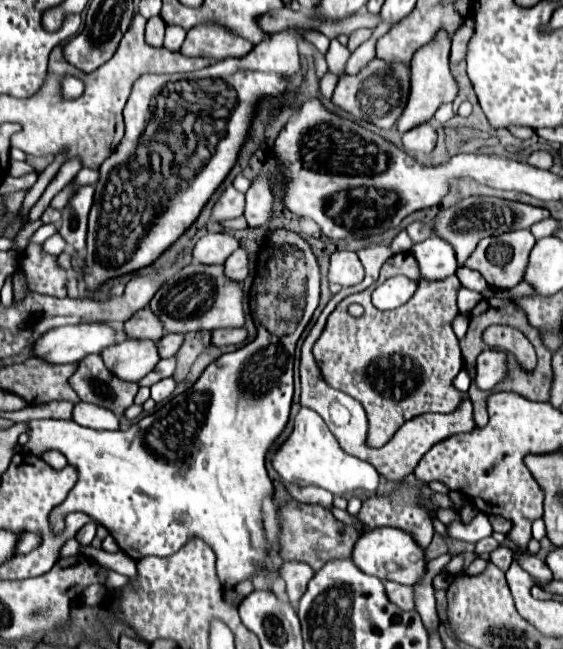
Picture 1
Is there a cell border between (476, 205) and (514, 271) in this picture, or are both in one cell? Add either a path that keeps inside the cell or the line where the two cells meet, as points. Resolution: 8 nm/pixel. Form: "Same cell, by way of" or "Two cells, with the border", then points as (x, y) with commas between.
Two cells, with the border (463, 267), (465, 260), (469, 258), (471, 252), (475, 250), (477, 244), (483, 238), (502, 236), (507, 232), (512, 232), (515, 230), (530, 229)

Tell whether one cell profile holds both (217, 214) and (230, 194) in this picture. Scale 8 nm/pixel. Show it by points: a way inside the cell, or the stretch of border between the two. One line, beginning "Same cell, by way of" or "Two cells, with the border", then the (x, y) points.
Same cell, by way of (226, 205)

